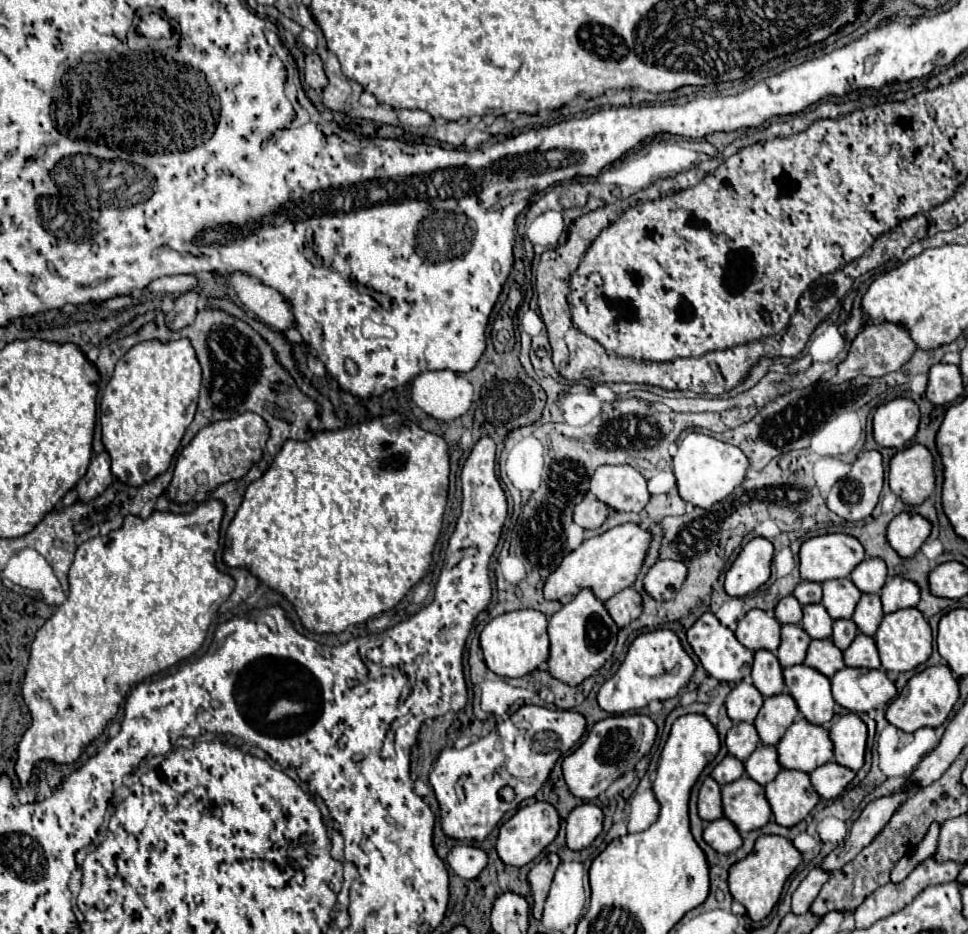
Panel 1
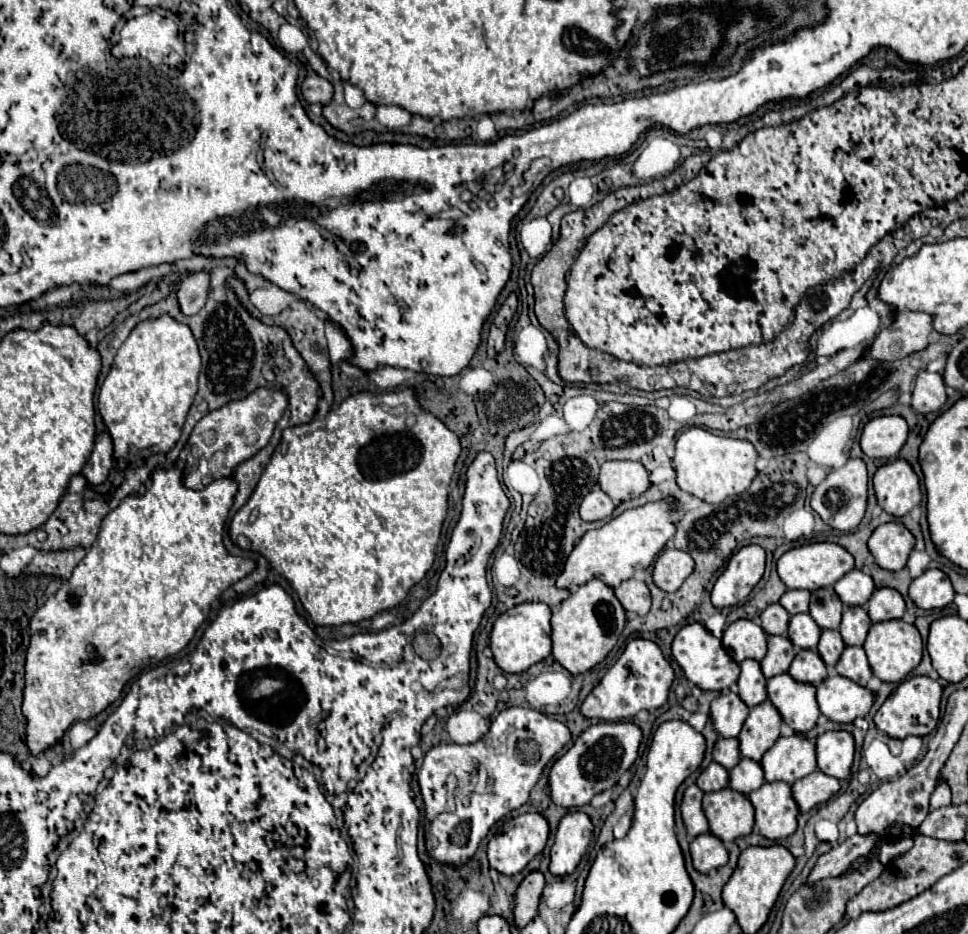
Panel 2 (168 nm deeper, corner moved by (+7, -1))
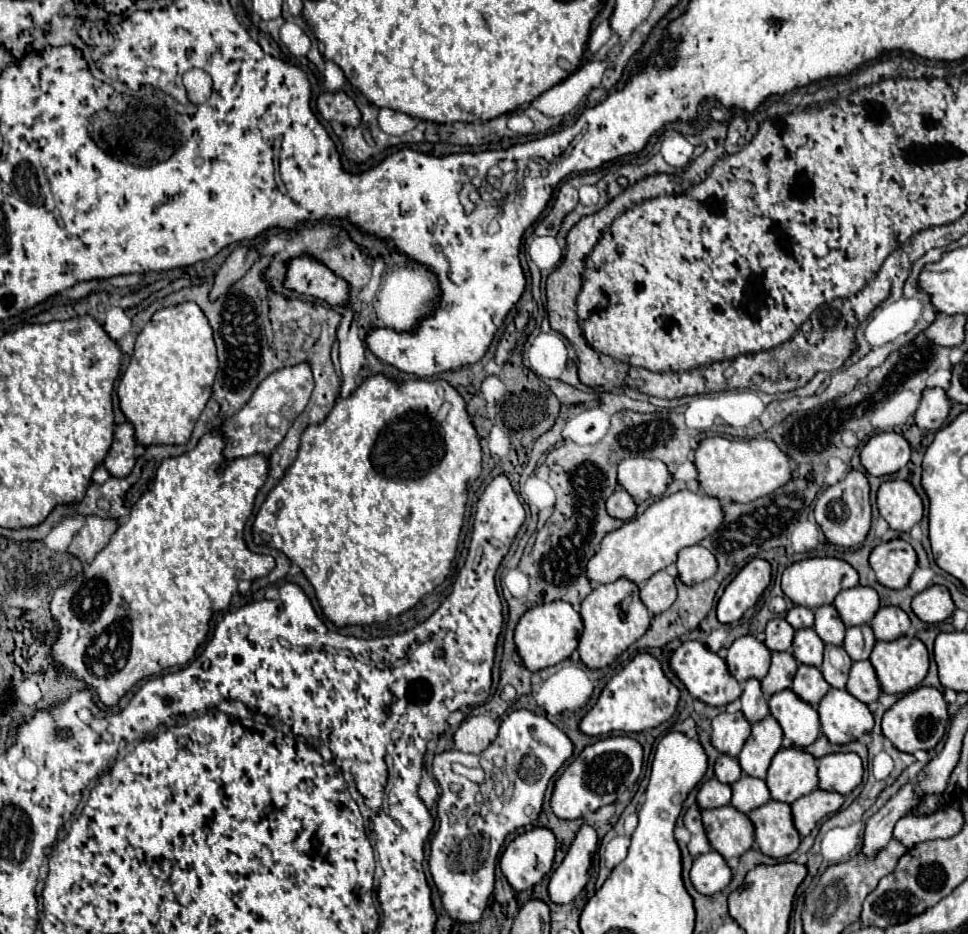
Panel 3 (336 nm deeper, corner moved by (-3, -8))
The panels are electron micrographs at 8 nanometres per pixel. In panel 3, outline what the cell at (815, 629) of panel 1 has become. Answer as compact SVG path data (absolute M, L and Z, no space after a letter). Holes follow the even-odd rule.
M798 630L794 634L794 644L792 644L794 658L800 664L810 664L810 666L820 666L822 664L822 652L824 652L824 642L816 634L816 630Z

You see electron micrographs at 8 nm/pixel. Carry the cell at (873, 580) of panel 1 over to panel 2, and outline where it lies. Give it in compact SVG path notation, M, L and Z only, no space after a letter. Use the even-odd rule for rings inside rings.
M852 569L840 581L836 581L834 591L844 605L856 607L856 605L864 605L870 599L874 591L874 581L870 579L870 575L858 569Z

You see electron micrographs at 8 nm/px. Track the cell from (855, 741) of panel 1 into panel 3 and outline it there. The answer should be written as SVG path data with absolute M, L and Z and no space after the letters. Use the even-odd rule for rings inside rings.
M856 752L826 754L818 758L818 778L822 790L848 794L862 782L862 760Z

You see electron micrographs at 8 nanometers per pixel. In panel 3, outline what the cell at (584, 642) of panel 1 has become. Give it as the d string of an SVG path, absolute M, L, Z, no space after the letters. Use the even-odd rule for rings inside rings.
M618 578L612 584L602 584L592 590L580 606L580 618L584 622L578 638L578 656L590 670L612 664L630 644L634 644L650 626L650 612L638 598L638 586L626 578Z

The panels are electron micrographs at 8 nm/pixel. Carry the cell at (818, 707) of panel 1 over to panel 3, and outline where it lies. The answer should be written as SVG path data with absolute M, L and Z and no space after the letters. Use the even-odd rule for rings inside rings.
M782 690L770 696L768 700L770 714L782 726L786 738L794 742L798 748L806 748L816 742L820 734L820 716L818 710L798 698L792 690Z

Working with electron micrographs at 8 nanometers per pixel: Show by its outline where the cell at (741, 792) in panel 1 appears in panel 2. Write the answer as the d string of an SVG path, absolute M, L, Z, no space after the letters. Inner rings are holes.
M730 787L706 793L702 799L704 815L710 823L710 833L720 837L724 843L738 837L746 837L754 827L754 807L746 795L730 791Z

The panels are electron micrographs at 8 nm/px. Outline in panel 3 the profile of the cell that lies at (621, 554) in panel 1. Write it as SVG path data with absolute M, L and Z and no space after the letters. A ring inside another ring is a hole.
M688 490L670 494L648 506L642 516L624 522L614 532L608 532L600 544L600 550L588 560L586 576L592 584L608 584L618 578L628 578L630 582L640 586L652 574L674 564L682 548L694 546L702 538L710 536L720 526L720 522L722 510L716 498Z

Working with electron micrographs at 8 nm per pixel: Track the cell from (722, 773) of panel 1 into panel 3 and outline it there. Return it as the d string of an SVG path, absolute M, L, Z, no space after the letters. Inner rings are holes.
M712 778L708 782L702 784L702 788L698 790L698 806L700 810L706 810L706 808L718 808L718 806L726 806L730 804L730 798L732 798L732 788L724 782L720 782L718 778Z

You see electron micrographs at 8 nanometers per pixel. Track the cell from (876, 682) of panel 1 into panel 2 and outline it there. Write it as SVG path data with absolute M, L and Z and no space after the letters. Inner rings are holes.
M832 675L816 685L816 699L824 717L834 723L852 723L870 711L874 693L842 675Z

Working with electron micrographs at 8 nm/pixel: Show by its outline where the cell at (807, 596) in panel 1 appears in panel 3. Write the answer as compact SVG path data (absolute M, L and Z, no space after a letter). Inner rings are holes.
M792 606L786 614L786 620L796 628L810 628L814 626L814 610L808 606Z

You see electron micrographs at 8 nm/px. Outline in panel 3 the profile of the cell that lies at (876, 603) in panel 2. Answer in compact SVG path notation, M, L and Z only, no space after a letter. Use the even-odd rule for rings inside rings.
M884 606L870 622L878 640L896 640L910 628L910 618L898 606Z

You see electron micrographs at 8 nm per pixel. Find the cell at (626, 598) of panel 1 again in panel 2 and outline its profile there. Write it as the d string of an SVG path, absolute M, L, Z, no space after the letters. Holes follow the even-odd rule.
M638 579L622 581L622 585L616 587L614 593L618 595L618 599L622 601L628 613L646 615L650 611L652 599L650 599L650 589L644 581L638 581Z

